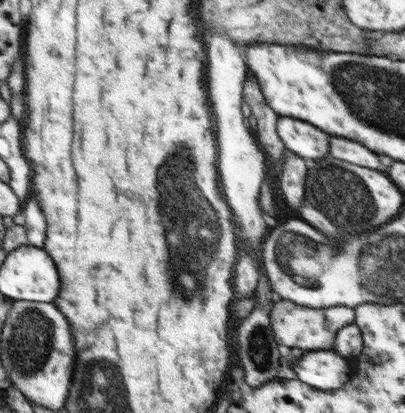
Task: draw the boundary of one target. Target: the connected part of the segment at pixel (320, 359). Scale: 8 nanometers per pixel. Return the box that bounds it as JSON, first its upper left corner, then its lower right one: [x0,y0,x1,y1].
[292,350,350,390]

